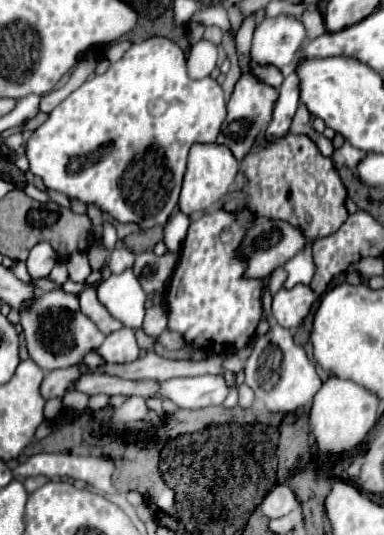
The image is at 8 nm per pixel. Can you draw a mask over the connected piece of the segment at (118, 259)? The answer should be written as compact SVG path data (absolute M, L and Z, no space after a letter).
M116 247L112 253L110 253L110 259L108 259L108 267L112 273L122 273L126 269L132 269L134 267L134 253L126 247Z

